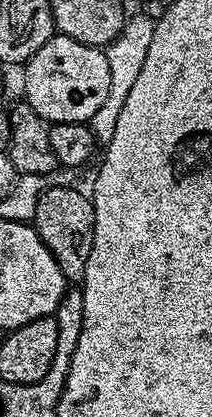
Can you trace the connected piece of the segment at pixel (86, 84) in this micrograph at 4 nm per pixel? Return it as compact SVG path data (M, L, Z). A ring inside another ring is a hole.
M59 32L53 34L34 56L23 67L24 73L24 94L27 104L34 108L34 112L39 118L51 124L54 122L83 122L87 123L102 108L102 100L110 92L110 64L108 63L107 53L101 47L82 44L70 36Z

